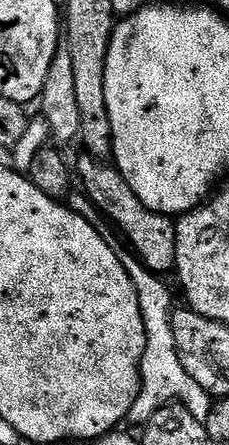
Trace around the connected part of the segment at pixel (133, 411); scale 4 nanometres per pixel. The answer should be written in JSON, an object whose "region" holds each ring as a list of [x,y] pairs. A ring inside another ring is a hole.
{"region":[[[116,238],[109,239],[109,248],[115,253],[115,257],[119,257],[123,269],[127,269],[139,293],[139,309],[143,313],[143,325],[147,337],[147,345],[141,362],[141,391],[137,395],[137,400],[131,405],[127,416],[128,422],[144,425],[160,407],[172,404],[174,401],[191,412],[194,417],[204,421],[209,418],[211,397],[203,388],[195,385],[191,377],[187,377],[187,369],[183,369],[179,361],[179,353],[175,349],[175,333],[171,329],[175,304],[173,304],[173,295],[165,284],[166,280],[148,271],[145,264],[127,246],[124,238]]]}

